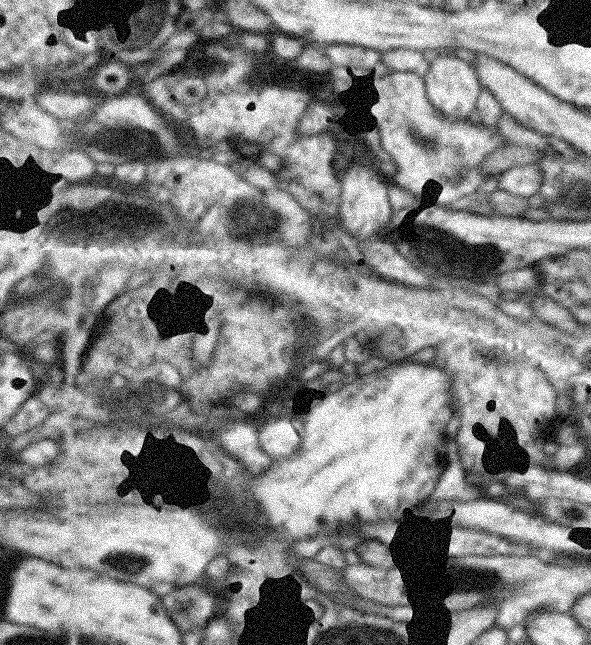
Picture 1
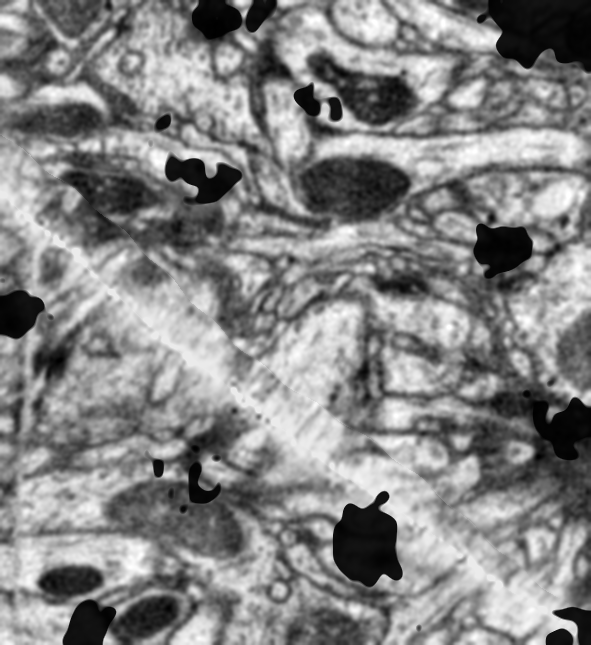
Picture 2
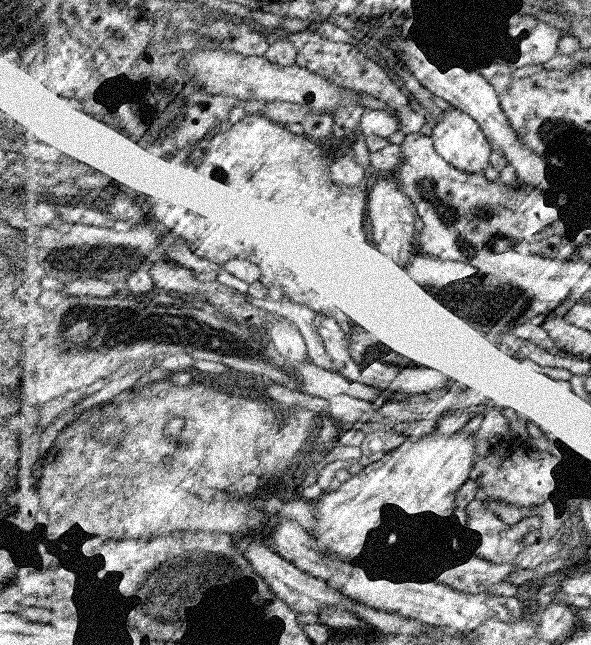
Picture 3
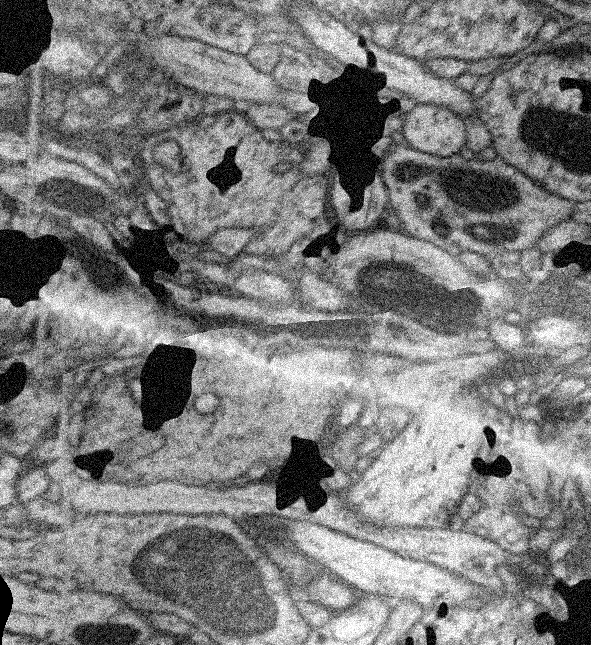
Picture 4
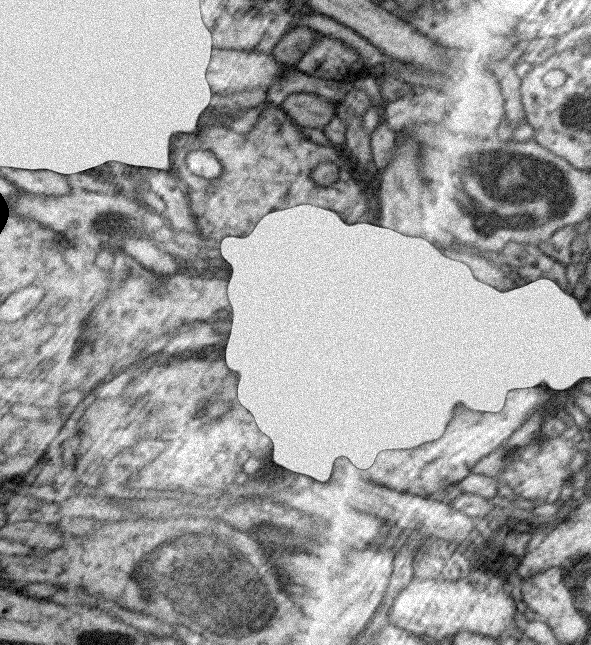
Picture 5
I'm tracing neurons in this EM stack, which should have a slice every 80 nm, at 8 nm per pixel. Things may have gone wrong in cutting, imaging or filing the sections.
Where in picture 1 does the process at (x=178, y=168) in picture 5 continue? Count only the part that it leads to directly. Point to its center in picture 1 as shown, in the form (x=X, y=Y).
(x=258, y=118)

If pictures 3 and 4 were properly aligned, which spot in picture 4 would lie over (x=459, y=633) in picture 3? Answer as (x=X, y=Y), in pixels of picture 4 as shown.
(x=479, y=619)

